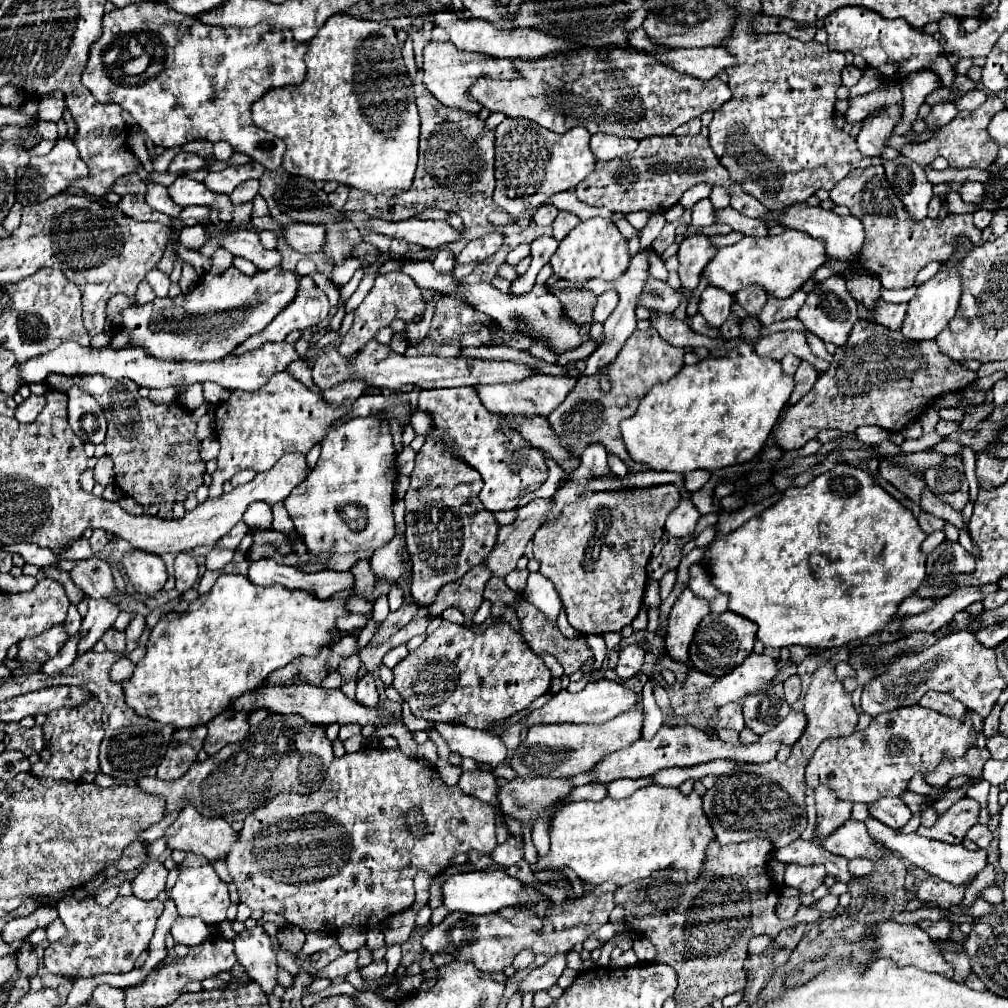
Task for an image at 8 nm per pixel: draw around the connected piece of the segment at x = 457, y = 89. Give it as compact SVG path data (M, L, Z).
M429 43L423 53L423 83L425 87L447 107L459 107L469 113L479 113L483 109L481 103L475 103L473 99L467 99L467 89L475 79L479 77L491 77L491 79L517 79L519 71L509 59L495 59L483 53L471 53L461 51L453 43Z

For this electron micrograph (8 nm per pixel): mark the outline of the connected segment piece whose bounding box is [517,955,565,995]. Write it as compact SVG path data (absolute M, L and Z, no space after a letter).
M555 955L551 961L547 961L545 965L533 969L519 985L519 993L537 993L537 991L545 991L549 987L553 987L557 983L557 979L561 977L565 969L565 955Z

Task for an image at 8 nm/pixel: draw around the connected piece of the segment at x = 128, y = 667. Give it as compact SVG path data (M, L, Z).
M121 657L113 667L111 667L111 679L113 681L117 681L117 683L121 683L121 681L127 681L127 679L131 679L131 675L133 675L133 667L135 667L135 663L131 661L131 659L127 659L127 657Z

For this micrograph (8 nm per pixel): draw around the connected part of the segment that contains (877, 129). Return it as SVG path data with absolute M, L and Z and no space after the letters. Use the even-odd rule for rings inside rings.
M901 105L877 107L863 121L861 133L856 138L859 153L863 153L863 157L881 157L883 149L887 147L887 139L893 135L893 129L899 123L901 115Z

